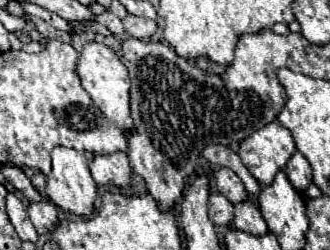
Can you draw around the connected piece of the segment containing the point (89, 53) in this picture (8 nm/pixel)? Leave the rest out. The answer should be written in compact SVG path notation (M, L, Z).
M89 41L83 45L81 49L81 57L77 63L77 75L81 79L83 89L91 95L93 103L125 133L129 133L133 129L133 121L129 117L129 75L127 75L127 67L121 63L119 55L97 41Z

